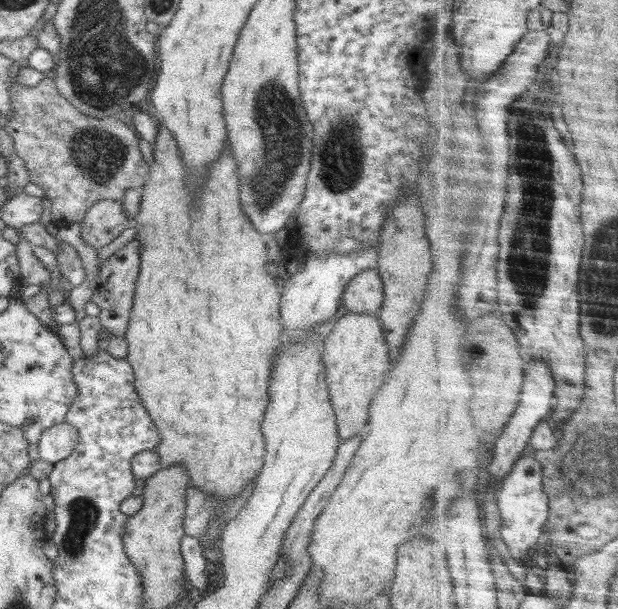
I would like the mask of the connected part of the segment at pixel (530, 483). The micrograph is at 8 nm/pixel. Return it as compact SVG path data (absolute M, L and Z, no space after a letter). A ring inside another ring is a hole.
M533 452L525 454L515 464L514 470L503 480L497 498L503 520L501 538L518 562L528 564L529 553L539 549L543 528L552 517L551 498L545 489L545 466Z

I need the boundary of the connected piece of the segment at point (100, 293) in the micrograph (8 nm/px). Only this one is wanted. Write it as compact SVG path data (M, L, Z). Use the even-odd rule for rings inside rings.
M134 240L126 244L124 248L120 248L116 254L110 256L110 259L101 266L96 293L91 298L100 309L98 318L103 329L101 337L125 336L133 308L133 296L140 262L140 241Z

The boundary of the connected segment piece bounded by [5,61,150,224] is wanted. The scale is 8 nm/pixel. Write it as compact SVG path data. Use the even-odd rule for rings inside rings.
M14 61L8 72L10 102L14 114L5 130L14 140L16 154L24 160L30 182L40 186L44 190L45 198L52 201L52 222L81 222L95 202L104 199L122 202L125 190L140 190L143 183L149 179L150 167L144 161L138 147L137 131L116 116L96 118L80 112L58 92L55 82L48 76L35 87L21 86L15 80L20 67L22 66L19 62Z

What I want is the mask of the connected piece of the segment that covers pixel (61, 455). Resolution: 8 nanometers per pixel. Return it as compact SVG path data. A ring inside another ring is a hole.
M69 422L55 424L42 432L38 442L38 456L55 465L70 456L78 444L78 439L78 431Z

